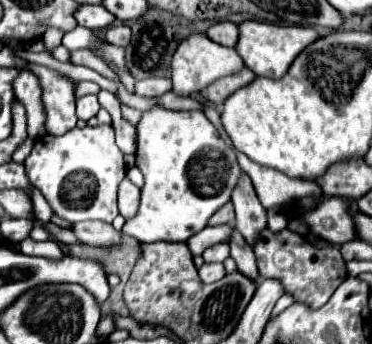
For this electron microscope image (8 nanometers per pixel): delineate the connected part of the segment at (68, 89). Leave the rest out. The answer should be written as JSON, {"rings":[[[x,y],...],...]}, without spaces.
{"rings":[[[28,63],[24,69],[30,69],[40,77],[48,133],[62,135],[74,129],[78,121],[74,113],[74,79],[36,63]]]}

